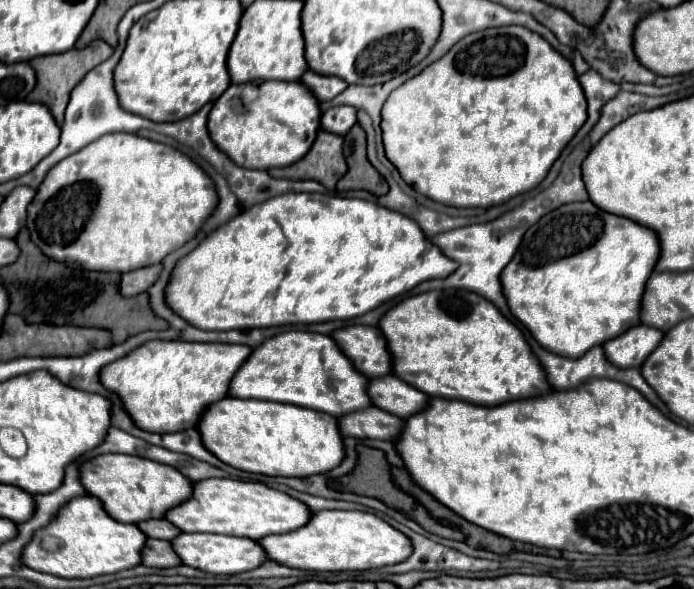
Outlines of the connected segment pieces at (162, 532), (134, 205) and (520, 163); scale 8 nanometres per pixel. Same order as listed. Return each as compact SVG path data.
M161 518L161 520L145 520L145 522L139 524L139 528L143 528L145 536L149 536L149 538L167 541L171 541L181 534L181 530L175 524L171 524L167 518Z
M107 134L51 170L43 180L43 188L37 190L35 202L29 204L27 228L31 240L53 260L69 260L87 270L123 274L159 264L167 254L187 244L215 212L217 204L215 182L187 154L135 134Z
M501 26L465 36L463 40L459 40L459 44L455 44L455 48L451 48L451 52L447 52L447 56L433 62L419 76L407 80L401 88L397 88L395 94L391 94L391 100L387 100L387 108L383 108L381 128L383 128L383 144L387 158L397 166L401 178L407 184L411 184L415 190L419 188L423 196L457 208L491 208L537 188L549 174L553 162L559 158L563 148L573 140L573 136L585 124L585 120L587 120L587 100L583 96L571 60L567 60L561 52L557 52L547 40L543 40L543 36L537 36L537 32L531 32L523 26Z

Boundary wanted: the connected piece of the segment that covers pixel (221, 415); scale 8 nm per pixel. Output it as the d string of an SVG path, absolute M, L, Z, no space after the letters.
M227 396L227 400L219 400L219 404L207 408L199 432L203 432L203 444L219 460L253 474L307 478L325 474L345 460L339 420L331 414L291 404Z

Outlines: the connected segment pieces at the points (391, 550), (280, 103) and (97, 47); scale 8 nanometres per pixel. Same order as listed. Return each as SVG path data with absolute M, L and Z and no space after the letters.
M327 510L313 514L311 522L289 534L265 536L259 540L269 560L299 570L343 572L343 570L371 570L399 564L411 556L411 540L395 530L379 516L359 510Z
M253 80L247 84L231 84L227 92L223 92L223 96L213 104L209 112L207 128L209 128L211 140L215 142L215 146L227 156L231 156L235 164L243 168L269 170L277 166L295 164L309 152L321 128L321 108L319 108L319 100L315 100L315 94L299 80L295 82Z
M95 40L91 42L87 48L83 50L67 50L67 52L61 52L61 54L51 54L51 56L39 56L35 60L29 60L29 64L35 68L37 72L37 88L35 92L29 96L31 102L41 102L45 106L49 106L49 110L53 112L53 118L57 120L59 126L63 126L63 120L65 120L65 108L69 104L69 98L71 98L71 90L79 84L79 80L85 78L87 72L91 72L91 68L95 68L97 64L105 62L109 56L113 54L113 48L103 42L103 40Z

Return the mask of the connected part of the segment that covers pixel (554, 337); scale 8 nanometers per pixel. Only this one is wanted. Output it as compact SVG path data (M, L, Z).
M591 200L573 202L545 214L525 232L511 264L503 270L503 294L511 314L523 322L543 348L561 356L579 358L593 346L617 338L621 330L641 324L641 298L659 254L659 240L651 228L609 214L597 208Z

